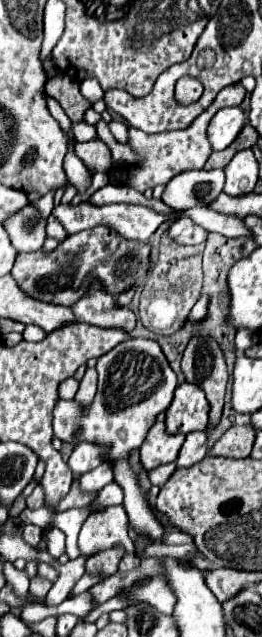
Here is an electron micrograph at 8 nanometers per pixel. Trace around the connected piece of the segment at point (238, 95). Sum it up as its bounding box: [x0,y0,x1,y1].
[115,83,245,193]

